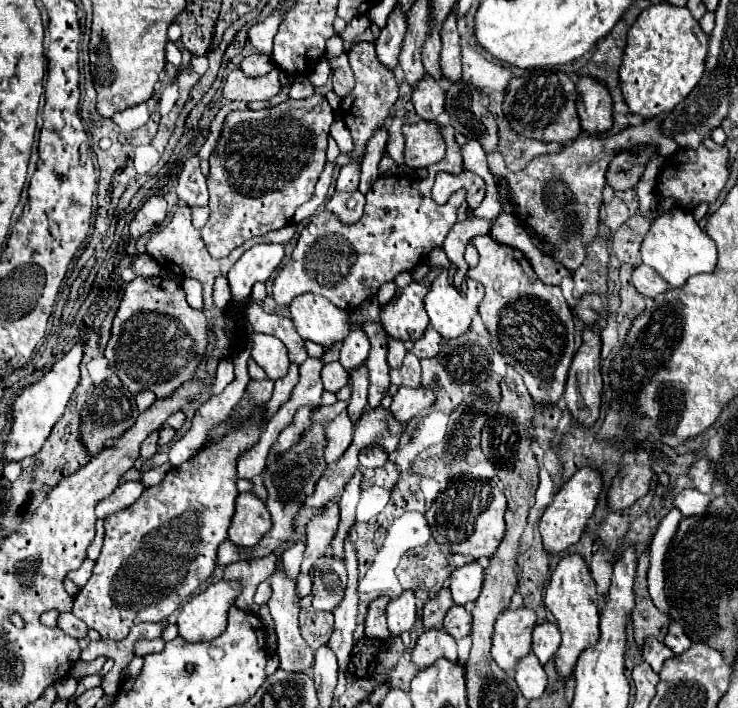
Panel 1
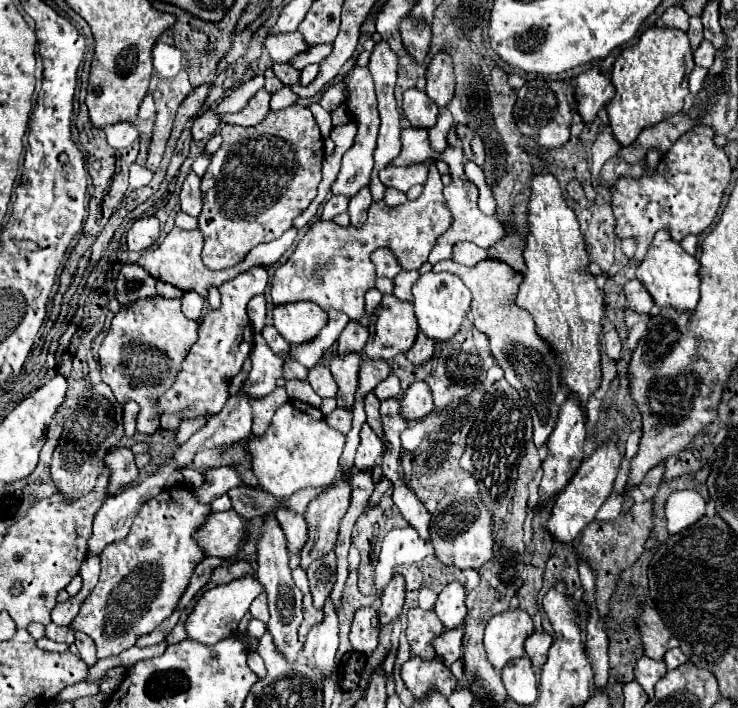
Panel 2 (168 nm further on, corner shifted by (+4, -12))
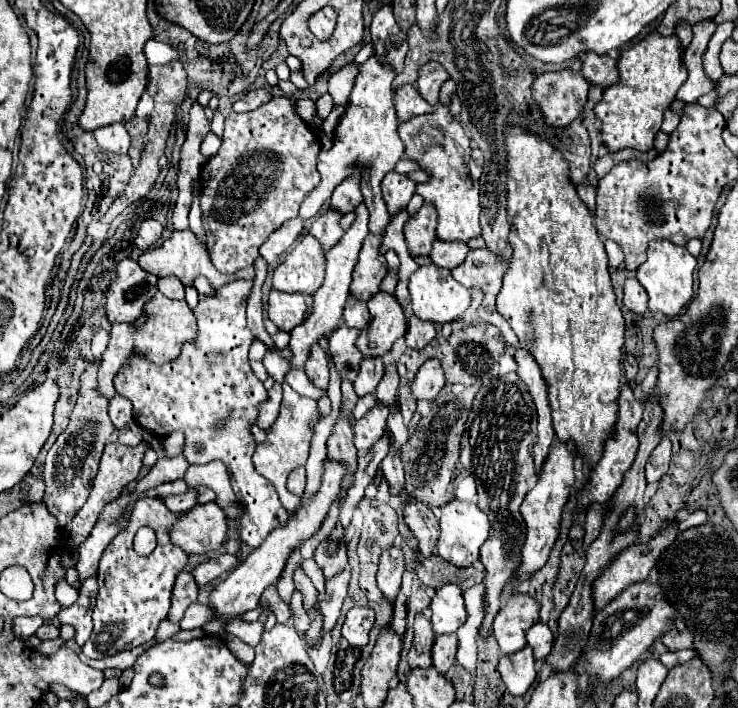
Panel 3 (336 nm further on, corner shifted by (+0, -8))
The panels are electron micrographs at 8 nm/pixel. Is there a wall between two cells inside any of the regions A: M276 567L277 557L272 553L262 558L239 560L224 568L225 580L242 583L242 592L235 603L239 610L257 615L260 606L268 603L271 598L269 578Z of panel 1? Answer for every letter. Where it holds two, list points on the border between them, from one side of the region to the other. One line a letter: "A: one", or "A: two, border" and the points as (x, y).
A: two, border (268, 580), (262, 581), (257, 586), (253, 596), (253, 599), (260, 605)

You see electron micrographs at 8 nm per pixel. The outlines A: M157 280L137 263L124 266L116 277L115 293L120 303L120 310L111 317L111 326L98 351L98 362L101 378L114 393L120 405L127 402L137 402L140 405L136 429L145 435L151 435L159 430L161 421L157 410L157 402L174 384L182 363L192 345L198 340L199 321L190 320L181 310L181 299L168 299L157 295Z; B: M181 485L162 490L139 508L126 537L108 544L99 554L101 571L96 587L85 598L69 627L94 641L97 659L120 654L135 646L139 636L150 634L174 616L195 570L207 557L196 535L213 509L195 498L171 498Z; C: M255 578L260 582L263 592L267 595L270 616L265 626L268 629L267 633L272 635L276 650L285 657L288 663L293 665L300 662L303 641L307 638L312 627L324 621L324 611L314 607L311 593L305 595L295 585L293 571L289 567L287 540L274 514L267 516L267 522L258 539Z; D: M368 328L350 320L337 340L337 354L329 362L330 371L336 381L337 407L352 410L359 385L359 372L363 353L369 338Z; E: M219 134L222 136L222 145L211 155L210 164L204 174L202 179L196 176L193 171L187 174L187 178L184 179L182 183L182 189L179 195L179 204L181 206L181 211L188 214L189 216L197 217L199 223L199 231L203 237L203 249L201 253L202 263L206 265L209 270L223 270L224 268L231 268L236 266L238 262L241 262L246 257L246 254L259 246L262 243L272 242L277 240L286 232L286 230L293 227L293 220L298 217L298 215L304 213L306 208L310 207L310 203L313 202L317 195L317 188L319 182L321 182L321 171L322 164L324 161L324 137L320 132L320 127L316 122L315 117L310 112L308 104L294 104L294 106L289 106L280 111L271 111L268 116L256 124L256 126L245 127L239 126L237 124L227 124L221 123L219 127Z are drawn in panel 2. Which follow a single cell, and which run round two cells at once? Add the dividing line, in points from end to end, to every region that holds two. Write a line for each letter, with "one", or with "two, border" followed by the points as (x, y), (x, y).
A: two, border (157, 295), (135, 299), (120, 305)
B: one
C: two, border (304, 594), (302, 598), (302, 619), (298, 628), (298, 637), (302, 641)
D: two, border (336, 354), (343, 356), (357, 352), (362, 355)
E: two, border (201, 179), (200, 195), (202, 206), (200, 213), (196, 216)

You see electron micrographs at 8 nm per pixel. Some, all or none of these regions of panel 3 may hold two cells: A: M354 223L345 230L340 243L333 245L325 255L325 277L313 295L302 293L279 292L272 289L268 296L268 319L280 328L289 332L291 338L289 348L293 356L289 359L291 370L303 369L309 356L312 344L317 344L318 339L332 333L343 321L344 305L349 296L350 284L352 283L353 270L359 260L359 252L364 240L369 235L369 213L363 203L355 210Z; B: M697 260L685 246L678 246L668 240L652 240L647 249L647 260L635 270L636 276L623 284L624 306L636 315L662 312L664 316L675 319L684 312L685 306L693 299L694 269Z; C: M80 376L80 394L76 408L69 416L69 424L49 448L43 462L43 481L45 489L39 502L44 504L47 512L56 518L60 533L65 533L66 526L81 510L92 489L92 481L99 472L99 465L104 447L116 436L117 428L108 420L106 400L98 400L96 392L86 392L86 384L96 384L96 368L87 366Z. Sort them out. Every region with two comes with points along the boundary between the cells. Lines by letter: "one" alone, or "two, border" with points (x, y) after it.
A: two, border (312, 295), (311, 310), (290, 332)
B: two, border (635, 276), (648, 298), (647, 310), (649, 313)
C: one

